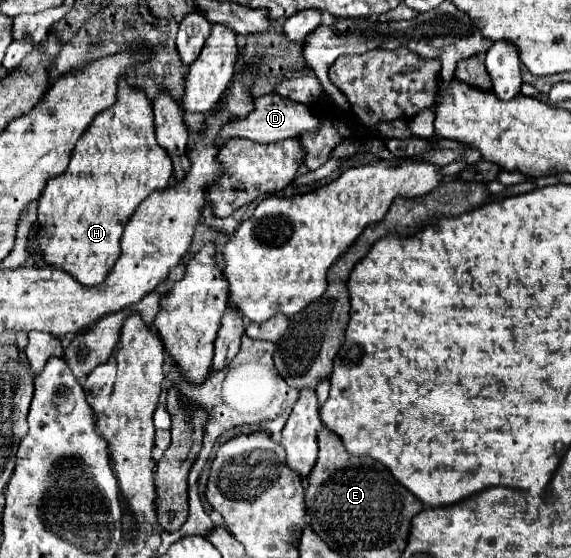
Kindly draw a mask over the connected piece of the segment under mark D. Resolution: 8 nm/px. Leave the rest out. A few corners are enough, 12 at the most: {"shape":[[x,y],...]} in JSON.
{"shape":[[278,94],[254,98],[246,118],[232,118],[216,140],[280,142],[316,130],[306,104]]}

